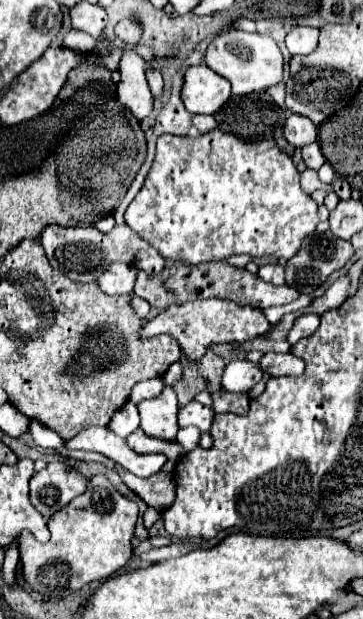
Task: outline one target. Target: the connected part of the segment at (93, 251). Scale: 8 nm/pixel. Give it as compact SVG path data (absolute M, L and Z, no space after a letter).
M48 225L40 233L40 245L44 247L52 269L64 273L72 281L96 281L114 261L136 265L148 273L158 273L164 267L164 257L160 257L160 253L152 249L148 241L140 239L140 235L136 235L136 231L132 231L128 225L116 225L108 233L100 233L96 227Z

